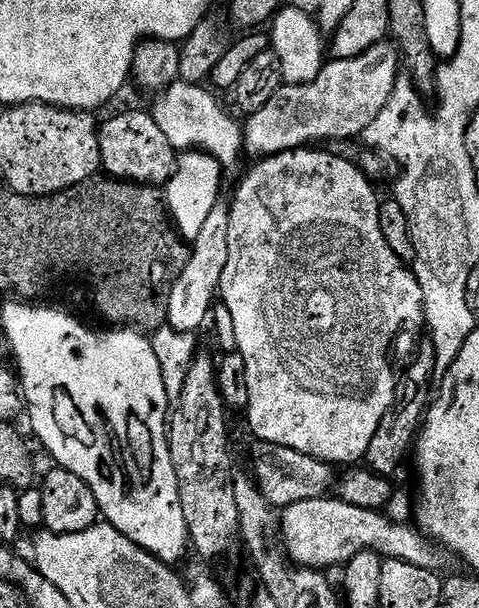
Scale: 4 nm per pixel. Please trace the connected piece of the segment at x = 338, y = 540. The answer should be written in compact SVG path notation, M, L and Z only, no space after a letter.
M334 495L304 499L281 510L282 544L286 546L287 557L303 569L330 571L333 565L341 566L351 561L353 557L360 555L360 551L373 549L391 561L412 563L412 567L441 570L447 554L432 543L421 529L413 524L397 525L396 522L389 521L386 515L377 509L352 507L352 503L344 503Z

